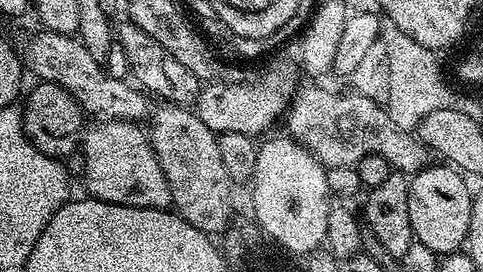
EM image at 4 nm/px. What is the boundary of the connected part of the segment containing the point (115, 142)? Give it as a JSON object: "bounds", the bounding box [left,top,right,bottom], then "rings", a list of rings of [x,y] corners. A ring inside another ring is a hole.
{"bounds":[83,120,173,209],"rings":[[[98,120],[93,124],[83,134],[86,159],[83,181],[89,188],[90,198],[140,209],[169,209],[173,201],[167,176],[146,130],[128,129],[120,121]]]}

